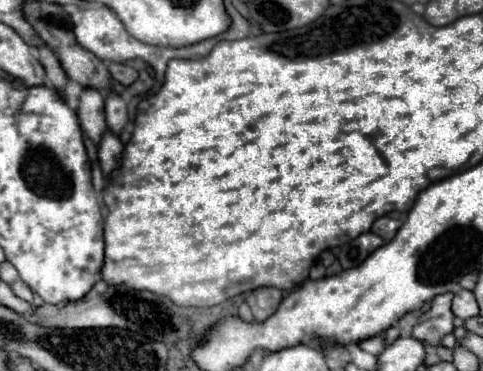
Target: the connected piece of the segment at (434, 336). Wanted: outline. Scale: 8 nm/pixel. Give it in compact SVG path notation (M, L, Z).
M452 292L440 294L432 300L432 308L420 316L418 324L414 326L414 338L432 346L440 346L440 340L454 330L452 320Z

